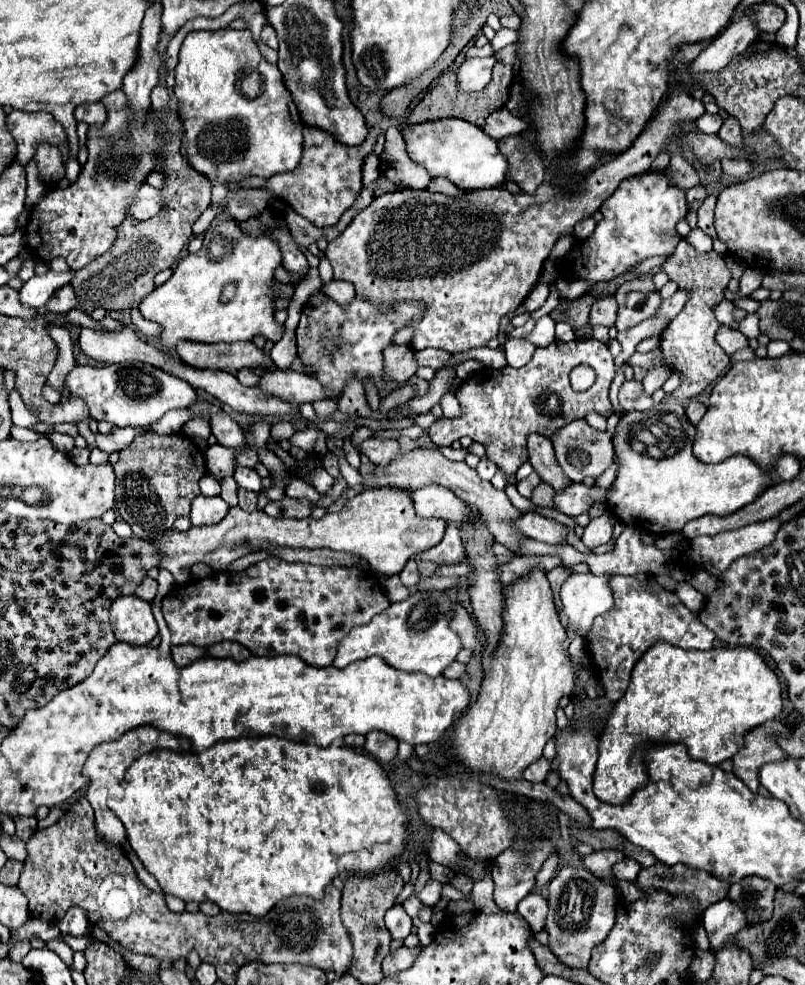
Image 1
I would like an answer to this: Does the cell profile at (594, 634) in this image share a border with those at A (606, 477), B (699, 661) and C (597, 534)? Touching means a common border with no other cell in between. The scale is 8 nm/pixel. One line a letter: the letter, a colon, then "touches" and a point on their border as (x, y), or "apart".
A: apart
B: touches (646, 650)
C: apart

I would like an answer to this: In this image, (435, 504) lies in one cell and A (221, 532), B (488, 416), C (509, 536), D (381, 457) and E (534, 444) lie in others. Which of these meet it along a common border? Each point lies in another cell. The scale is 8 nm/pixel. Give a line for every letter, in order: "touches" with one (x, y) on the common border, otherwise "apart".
A: touches (423, 516)
B: apart
C: touches (446, 488)
D: apart
E: apart

